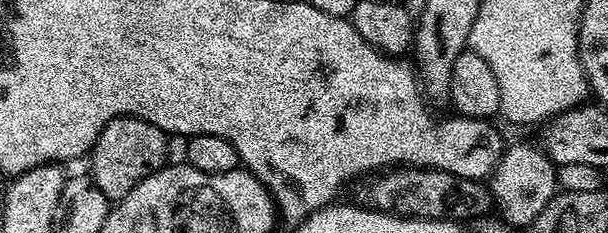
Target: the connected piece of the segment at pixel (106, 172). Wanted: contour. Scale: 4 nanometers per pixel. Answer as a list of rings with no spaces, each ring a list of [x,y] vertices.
[[[131,117],[111,119],[106,124],[104,134],[96,139],[95,155],[94,178],[98,189],[102,189],[110,201],[119,201],[126,197],[126,193],[134,189],[134,185],[144,180],[146,169],[151,172],[159,171],[166,163],[162,156],[162,132],[157,127],[151,127],[146,121]]]

